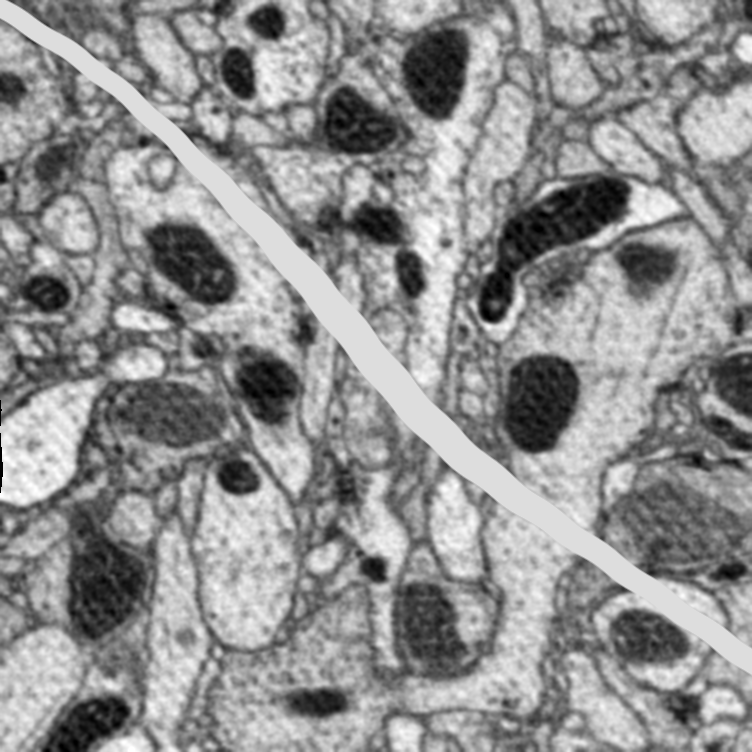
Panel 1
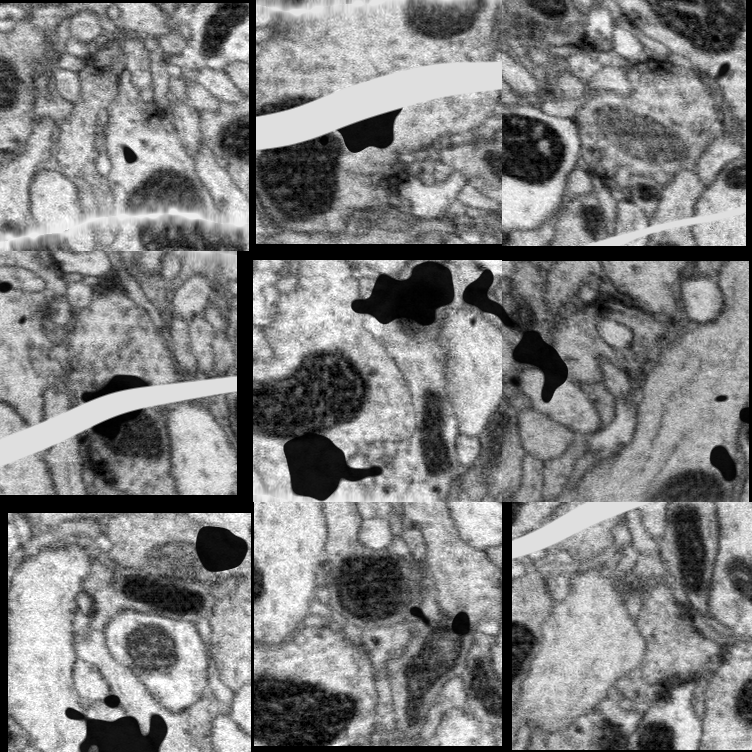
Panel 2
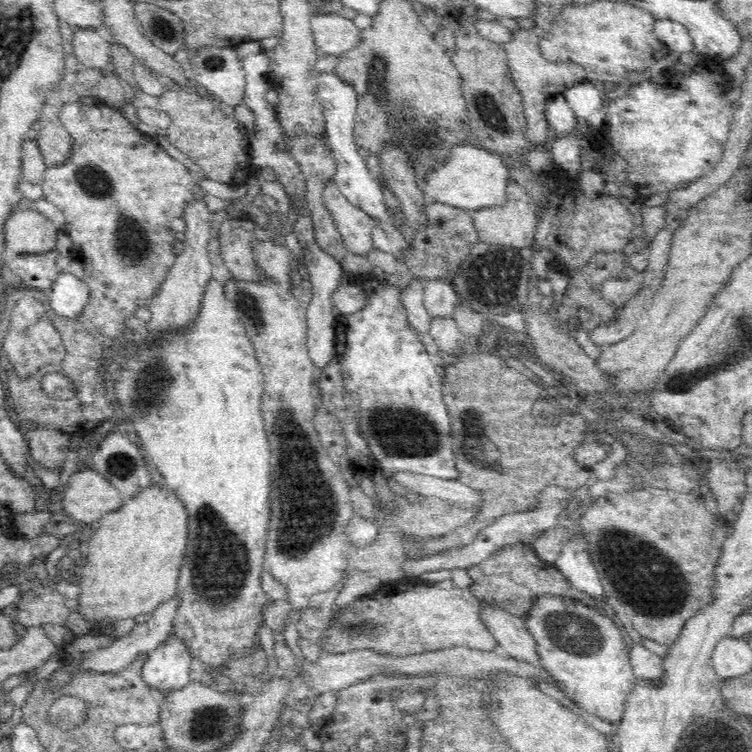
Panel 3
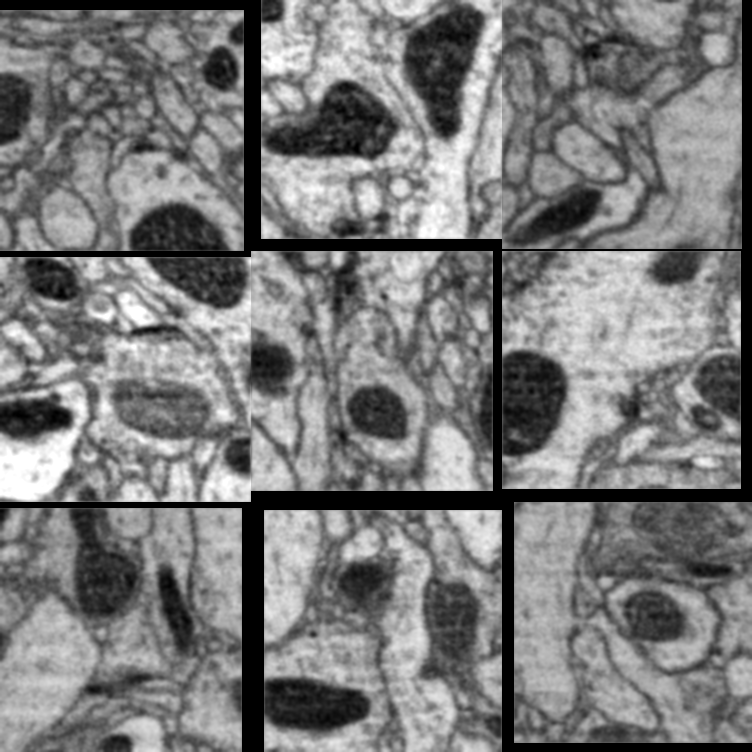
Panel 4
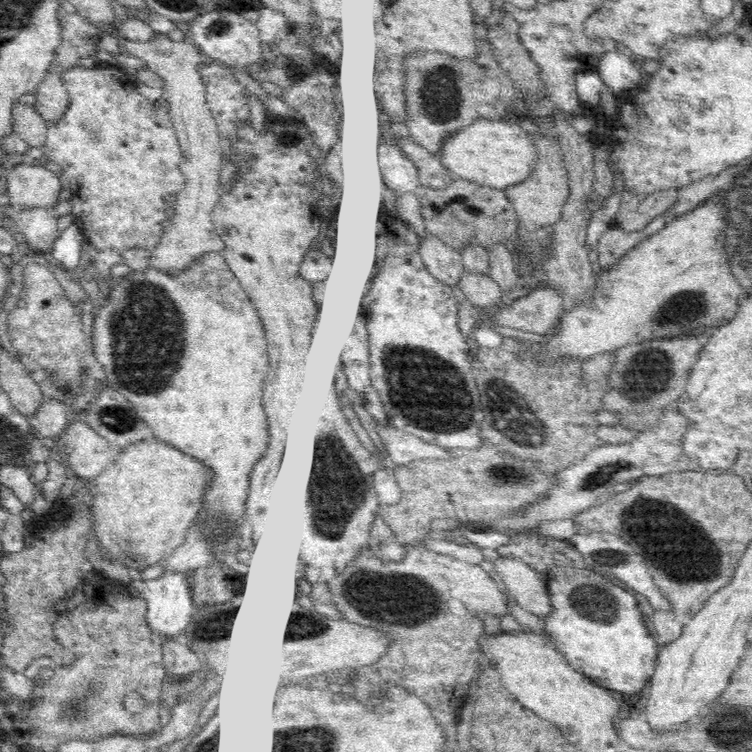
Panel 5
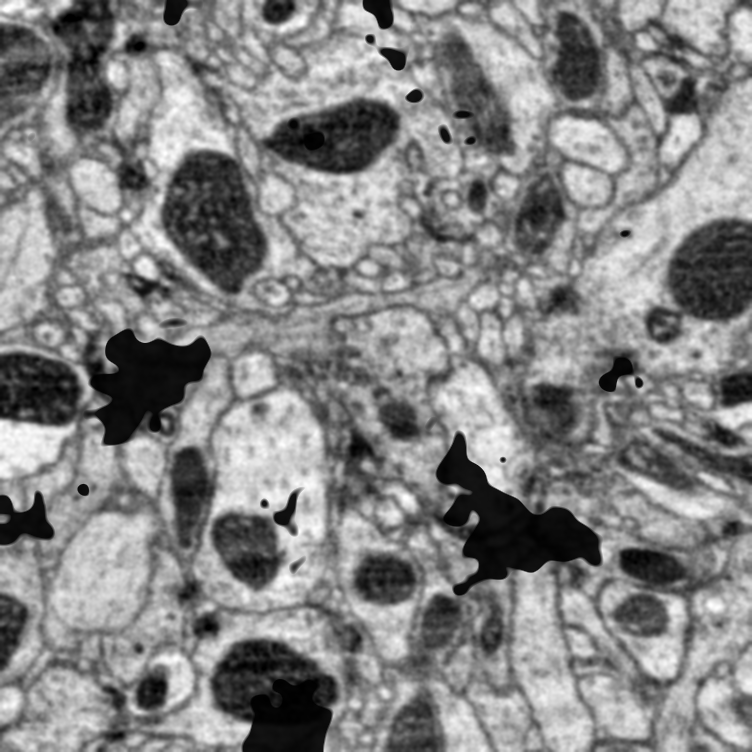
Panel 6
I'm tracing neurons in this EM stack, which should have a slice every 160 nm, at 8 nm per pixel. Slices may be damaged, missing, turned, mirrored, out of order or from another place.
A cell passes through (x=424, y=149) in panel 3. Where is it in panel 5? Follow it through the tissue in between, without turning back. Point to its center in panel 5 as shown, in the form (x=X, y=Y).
(x=432, y=13)

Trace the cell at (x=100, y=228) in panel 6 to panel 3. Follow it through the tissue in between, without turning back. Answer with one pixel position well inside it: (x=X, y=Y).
(x=39, y=271)

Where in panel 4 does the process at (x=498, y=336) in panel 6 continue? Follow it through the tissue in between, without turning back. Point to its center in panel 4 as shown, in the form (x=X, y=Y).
(x=451, y=350)

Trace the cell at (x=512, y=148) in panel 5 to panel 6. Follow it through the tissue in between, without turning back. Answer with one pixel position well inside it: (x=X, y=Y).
(x=585, y=140)

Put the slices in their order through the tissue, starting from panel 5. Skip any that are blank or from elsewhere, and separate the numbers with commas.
5, 3, 6, 2, 4, 1

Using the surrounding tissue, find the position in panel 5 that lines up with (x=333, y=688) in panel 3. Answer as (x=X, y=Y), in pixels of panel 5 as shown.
(x=377, y=659)

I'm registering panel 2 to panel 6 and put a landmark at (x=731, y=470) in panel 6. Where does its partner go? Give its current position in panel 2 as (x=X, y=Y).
(x=475, y=227)

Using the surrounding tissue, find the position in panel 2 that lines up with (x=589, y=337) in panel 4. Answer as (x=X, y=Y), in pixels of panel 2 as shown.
(x=357, y=75)

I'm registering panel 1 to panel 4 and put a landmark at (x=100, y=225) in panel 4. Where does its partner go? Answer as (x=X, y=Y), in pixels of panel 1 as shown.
(x=98, y=227)

